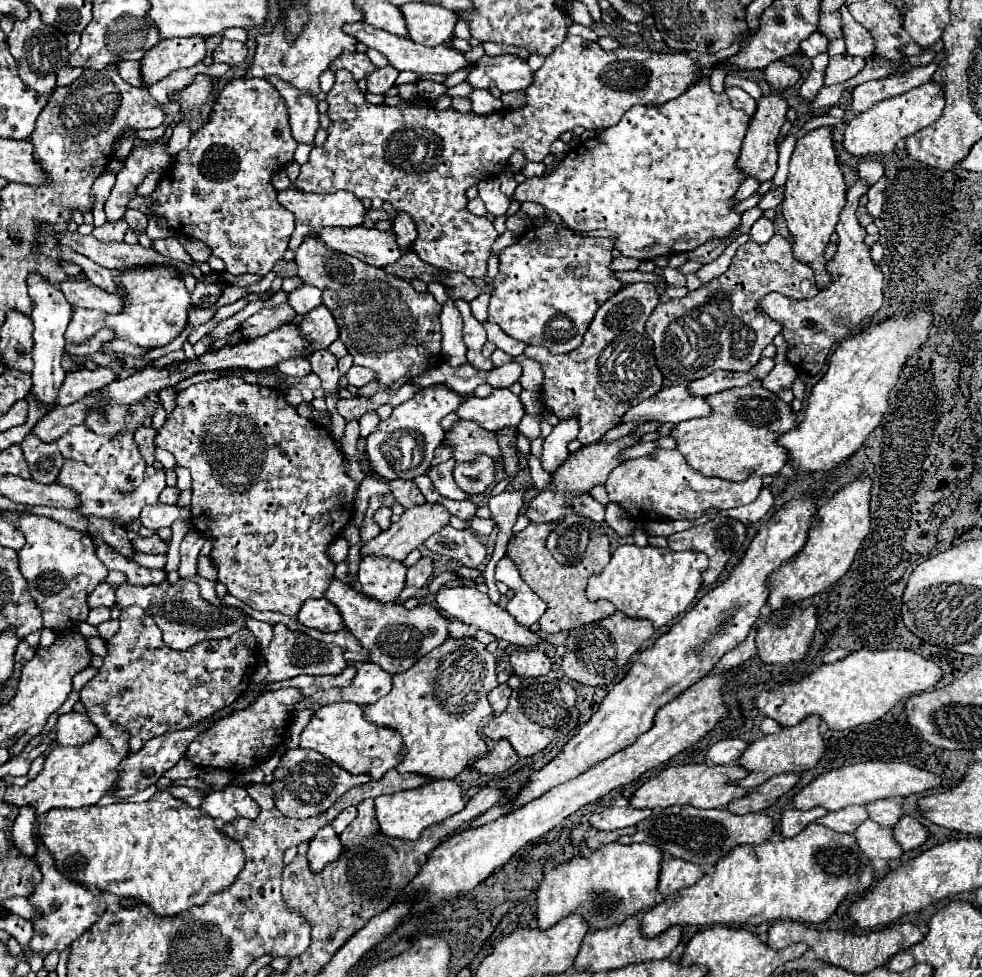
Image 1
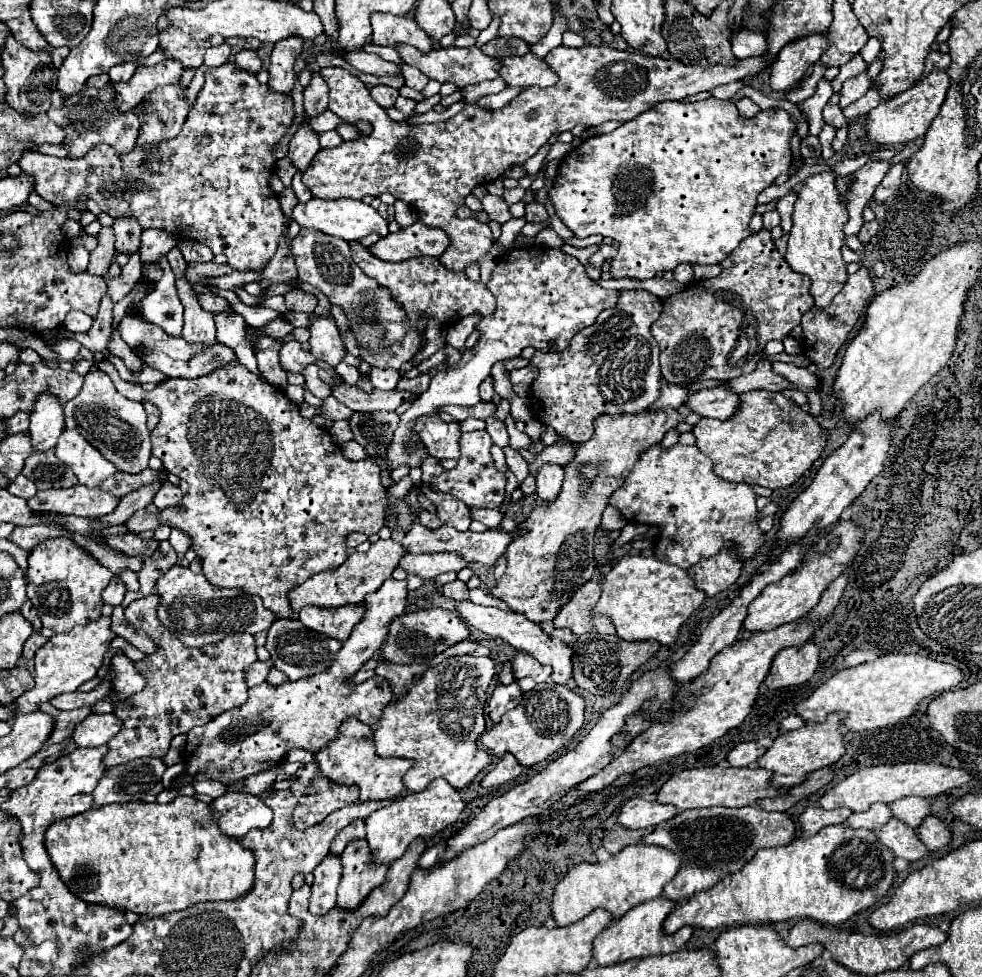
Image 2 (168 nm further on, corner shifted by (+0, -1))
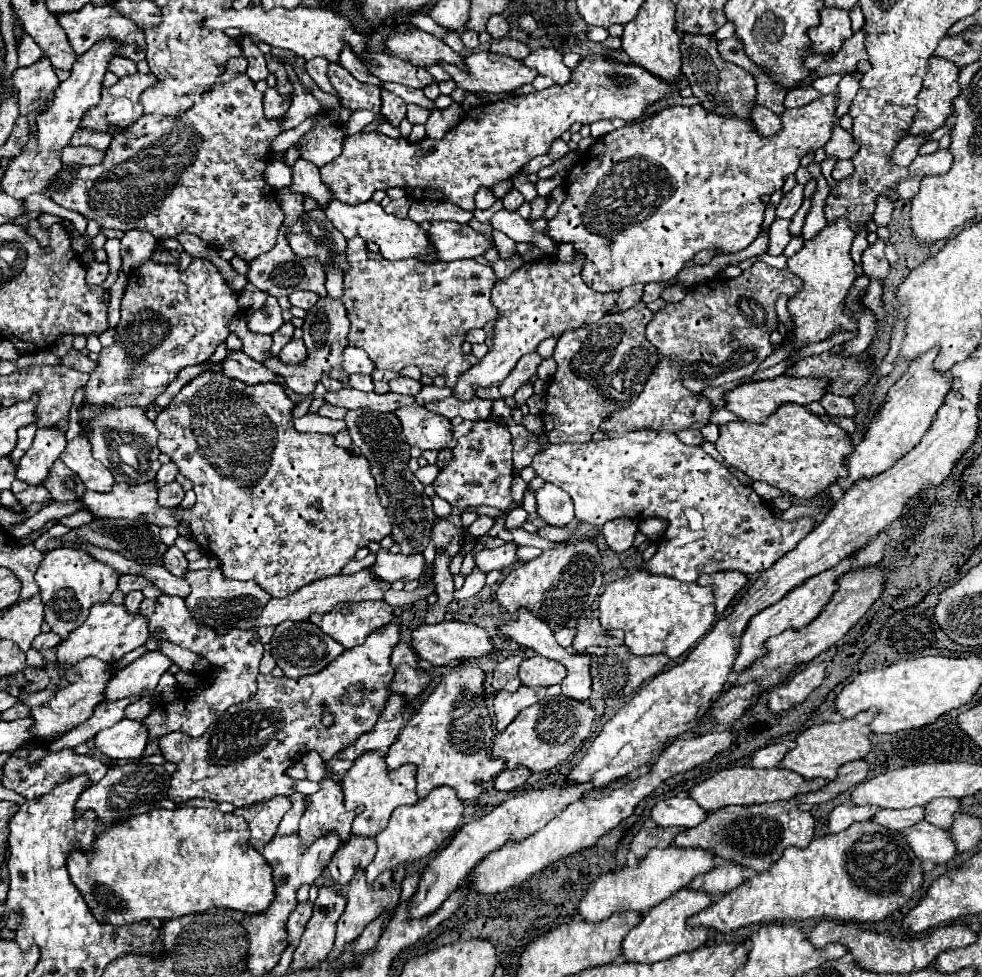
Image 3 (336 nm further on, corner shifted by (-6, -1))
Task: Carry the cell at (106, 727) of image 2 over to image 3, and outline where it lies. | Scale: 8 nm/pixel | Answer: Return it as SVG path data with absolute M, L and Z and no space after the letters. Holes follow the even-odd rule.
M122 719L114 727L104 729L94 739L96 749L112 759L140 759L148 743L144 723Z

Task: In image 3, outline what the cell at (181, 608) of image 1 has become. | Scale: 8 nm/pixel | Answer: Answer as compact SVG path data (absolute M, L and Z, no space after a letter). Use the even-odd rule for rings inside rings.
M200 569L200 571L190 571L190 575L184 577L192 593L186 597L186 605L198 619L198 623L208 625L208 627L218 627L222 623L238 623L238 621L250 621L262 607L270 601L270 595L254 581L236 581L228 579L222 575L220 569Z

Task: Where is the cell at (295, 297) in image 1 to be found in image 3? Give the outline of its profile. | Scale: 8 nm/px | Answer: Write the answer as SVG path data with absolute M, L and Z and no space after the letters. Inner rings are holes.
M294 291L290 297L290 303L294 307L300 307L300 309L310 309L316 301L318 301L318 295L314 291Z

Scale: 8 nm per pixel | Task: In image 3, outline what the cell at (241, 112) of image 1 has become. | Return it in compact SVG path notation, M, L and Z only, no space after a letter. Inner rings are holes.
M244 73L238 75L234 81L230 83L216 83L212 87L212 91L208 91L204 95L204 99L200 99L198 103L194 103L194 107L190 107L188 111L184 111L178 117L158 117L158 115L142 115L132 127L120 131L118 135L114 135L112 145L106 153L106 159L100 165L90 165L90 167L78 167L76 177L72 181L72 185L66 191L58 191L58 193L50 193L50 197L66 207L72 209L76 213L80 213L86 219L94 219L102 229L120 229L120 231L130 231L130 229L140 229L140 231L148 231L152 233L156 239L164 239L164 237L176 237L178 233L192 233L198 235L204 243L210 243L210 239L218 239L222 243L222 249L234 249L238 253L238 257L242 257L244 261L254 261L258 255L274 249L276 237L278 237L278 229L284 223L284 213L276 201L276 191L264 181L262 173L266 169L266 165L272 161L272 151L270 151L270 143L272 139L280 133L280 125L282 119L276 121L268 121L264 117L264 107L262 107L262 93L256 91L252 79Z

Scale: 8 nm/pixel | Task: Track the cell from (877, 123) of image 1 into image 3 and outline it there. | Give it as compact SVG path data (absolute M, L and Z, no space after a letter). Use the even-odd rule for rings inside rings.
M932 57L924 87L918 93L918 115L910 127L912 135L932 133L952 115L952 101L960 95L958 85L960 67L948 59Z

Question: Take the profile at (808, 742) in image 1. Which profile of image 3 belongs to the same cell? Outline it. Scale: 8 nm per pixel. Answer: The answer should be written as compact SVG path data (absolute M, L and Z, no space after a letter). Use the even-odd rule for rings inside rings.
M868 709L860 715L856 715L854 719L846 719L842 723L822 723L822 725L814 725L810 729L806 729L804 733L798 735L796 749L792 749L782 759L782 767L786 767L790 771L796 771L798 775L802 775L806 779L816 779L816 777L834 779L838 775L838 769L844 763L862 759L870 753L872 743L870 743L866 731L868 731L868 725L872 723L872 719L876 715L878 715L876 709Z

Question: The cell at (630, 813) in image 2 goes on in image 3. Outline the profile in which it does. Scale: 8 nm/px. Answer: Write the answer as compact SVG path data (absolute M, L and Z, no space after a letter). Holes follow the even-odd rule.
M672 797L666 801L660 801L652 809L652 819L660 827L686 827L692 829L700 825L710 811L702 809L692 797Z

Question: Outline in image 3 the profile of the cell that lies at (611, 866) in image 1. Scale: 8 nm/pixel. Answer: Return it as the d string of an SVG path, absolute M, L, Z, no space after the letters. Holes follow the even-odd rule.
M652 849L638 867L624 867L618 873L608 873L598 877L580 901L580 915L586 921L604 921L614 913L622 911L638 911L646 913L676 891L684 889L694 877L708 873L714 869L714 853L704 849Z

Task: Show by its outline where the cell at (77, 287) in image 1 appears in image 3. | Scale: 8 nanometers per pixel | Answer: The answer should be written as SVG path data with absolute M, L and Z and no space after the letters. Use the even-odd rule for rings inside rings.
M230 351L230 355L220 363L224 369L222 373L228 375L230 379L238 379L248 385L256 383L278 383L284 385L284 379L270 369L266 369L262 363L256 363L250 359L244 351Z

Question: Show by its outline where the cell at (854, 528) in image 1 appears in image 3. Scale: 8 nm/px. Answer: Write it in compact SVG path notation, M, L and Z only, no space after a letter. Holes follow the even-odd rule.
M850 557L850 559L842 561L842 563L838 563L836 567L828 569L828 571L816 575L816 577L810 577L810 579L808 579L806 583L802 583L800 587L792 589L782 601L778 601L778 603L774 603L772 607L768 607L768 609L760 611L758 615L754 615L754 617L752 617L752 623L748 623L748 627L746 627L746 631L744 631L744 635L742 635L740 653L738 653L736 663L734 663L734 675L746 671L752 663L756 663L758 659L762 659L762 657L768 653L768 649L764 647L764 643L768 641L768 637L780 635L780 633L786 631L786 629L804 629L806 625L810 625L810 623L820 615L820 611L826 607L826 603L832 599L834 591L838 589L838 579L852 567L852 561L854 561L854 559Z

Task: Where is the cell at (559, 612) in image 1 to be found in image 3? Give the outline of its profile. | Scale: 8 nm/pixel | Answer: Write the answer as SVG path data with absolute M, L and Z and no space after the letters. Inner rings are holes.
M582 617L576 629L578 633L572 643L574 653L584 653L590 645L600 645L600 647L622 645L622 631L614 631L614 635L606 635L606 631L602 631L596 617Z

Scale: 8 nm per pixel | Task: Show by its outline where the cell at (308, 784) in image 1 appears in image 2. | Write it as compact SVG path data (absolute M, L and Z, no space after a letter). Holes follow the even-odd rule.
M316 761L306 763L292 775L292 793L298 797L298 805L292 811L294 827L306 829L320 823L332 811L358 801L358 787L332 783L318 767Z

